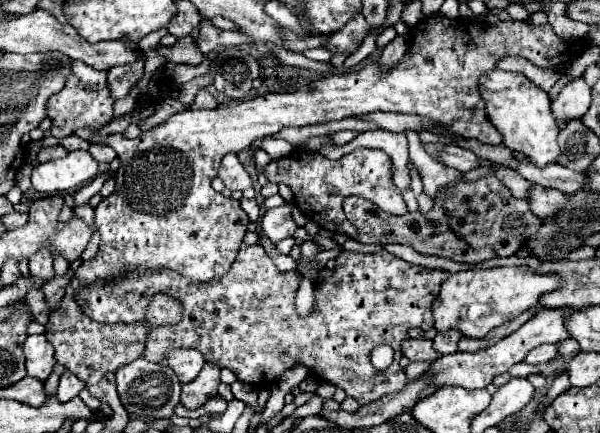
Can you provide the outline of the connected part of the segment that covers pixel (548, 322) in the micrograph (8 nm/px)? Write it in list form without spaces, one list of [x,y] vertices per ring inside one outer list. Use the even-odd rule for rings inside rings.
[[[541,309],[539,313],[535,313],[525,325],[521,325],[517,331],[513,331],[511,335],[507,335],[505,339],[501,339],[499,343],[495,343],[489,349],[481,349],[477,353],[453,353],[453,355],[443,355],[439,359],[435,359],[429,369],[415,377],[415,379],[407,379],[407,383],[413,381],[427,381],[433,387],[443,387],[443,385],[459,385],[465,389],[481,389],[487,387],[493,377],[509,371],[515,363],[523,361],[525,355],[535,349],[541,343],[559,343],[563,339],[567,339],[569,333],[565,329],[565,321],[563,321],[563,313],[557,309]]]

